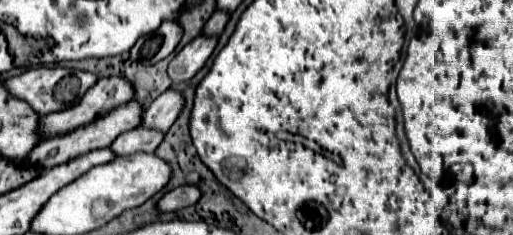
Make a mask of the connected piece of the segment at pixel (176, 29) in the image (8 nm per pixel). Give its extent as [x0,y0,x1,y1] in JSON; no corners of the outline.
[150,19,182,63]

